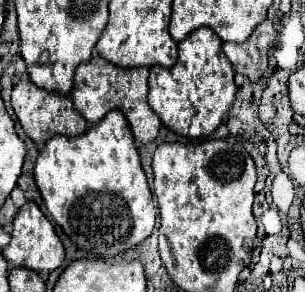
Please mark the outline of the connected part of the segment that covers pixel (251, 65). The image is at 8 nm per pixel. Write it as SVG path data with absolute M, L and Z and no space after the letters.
M270 19L262 21L244 43L224 43L222 51L236 73L258 81L268 67L268 49L276 41L276 29Z

